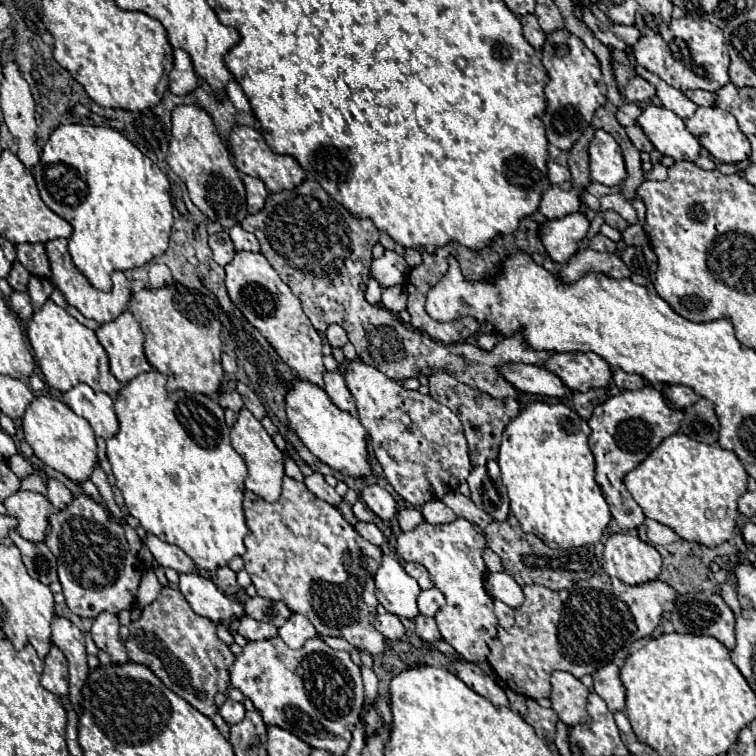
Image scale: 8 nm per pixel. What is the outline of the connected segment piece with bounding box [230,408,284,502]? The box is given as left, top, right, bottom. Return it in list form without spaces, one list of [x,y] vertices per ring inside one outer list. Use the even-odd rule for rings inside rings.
[[[242,408],[238,412],[238,420],[230,430],[230,440],[232,448],[242,456],[248,476],[246,476],[246,490],[258,494],[260,498],[268,502],[276,502],[280,498],[280,488],[282,488],[282,478],[284,478],[284,454],[276,448],[264,426],[252,416],[248,408]]]

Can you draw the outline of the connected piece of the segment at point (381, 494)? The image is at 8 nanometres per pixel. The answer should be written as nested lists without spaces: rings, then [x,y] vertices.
[[[368,484],[364,490],[362,490],[362,500],[364,504],[376,514],[380,516],[382,520],[394,520],[396,516],[396,500],[392,498],[392,494],[388,490],[384,490],[382,486],[378,484]]]

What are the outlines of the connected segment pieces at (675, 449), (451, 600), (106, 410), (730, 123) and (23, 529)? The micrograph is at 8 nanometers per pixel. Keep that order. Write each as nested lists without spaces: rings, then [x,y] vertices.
[[[684,434],[668,436],[642,464],[626,474],[624,484],[646,518],[672,528],[680,538],[708,548],[734,538],[738,498],[746,492],[748,474],[734,452],[704,444]]]
[[[454,520],[450,524],[432,526],[422,522],[410,532],[402,532],[396,538],[396,552],[404,562],[422,564],[430,576],[434,586],[446,596],[446,606],[436,614],[436,622],[442,638],[456,648],[468,662],[486,662],[488,640],[496,634],[496,614],[494,600],[484,590],[484,558],[482,552],[486,548],[486,538],[474,530],[468,520]]]
[[[78,384],[64,394],[64,402],[74,414],[90,422],[92,430],[96,432],[98,452],[102,456],[106,450],[106,440],[112,438],[120,428],[114,412],[114,398],[92,390],[88,384]]]
[[[700,106],[686,120],[686,128],[718,162],[736,164],[750,156],[748,138],[740,132],[736,118],[722,108]]]
[[[14,492],[4,500],[10,516],[18,520],[16,532],[30,542],[44,542],[48,518],[52,514],[52,504],[46,496],[36,492]]]

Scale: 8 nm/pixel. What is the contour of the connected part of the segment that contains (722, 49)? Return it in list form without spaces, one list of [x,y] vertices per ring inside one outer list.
[[[684,16],[680,20],[672,20],[668,30],[656,36],[640,36],[632,46],[634,58],[640,66],[656,72],[664,82],[678,90],[700,88],[706,92],[718,92],[724,84],[730,82],[728,66],[730,56],[726,48],[726,40],[722,30],[708,20],[694,20]]]

